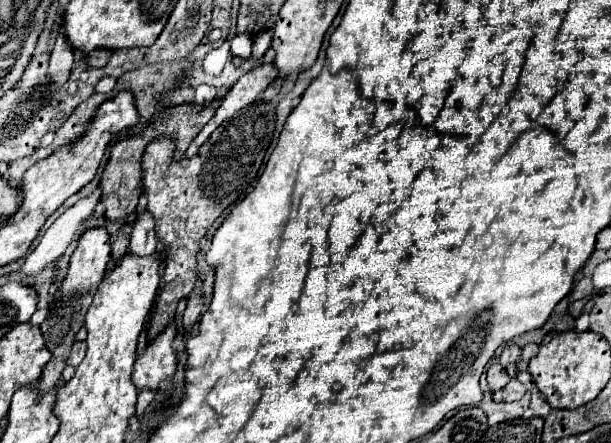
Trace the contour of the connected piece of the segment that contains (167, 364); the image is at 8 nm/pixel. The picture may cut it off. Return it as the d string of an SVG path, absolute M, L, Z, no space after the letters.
M170 324L162 334L158 334L134 362L132 382L138 390L158 390L164 378L172 378L176 372L176 352L172 348L176 336L176 326Z

